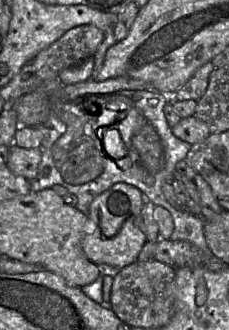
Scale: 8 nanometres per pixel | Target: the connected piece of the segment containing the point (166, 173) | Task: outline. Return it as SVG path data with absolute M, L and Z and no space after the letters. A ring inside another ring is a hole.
M60 79L42 84L35 90L45 91L51 102L51 112L43 124L47 130L47 140L44 140L42 161L38 168L38 175L30 181L31 192L51 189L54 185L65 187L69 193L78 199L76 208L88 216L92 201L101 193L117 183L125 183L141 191L147 201L155 206L162 206L171 214L174 230L170 239L173 241L187 241L202 252L208 252L203 226L204 219L189 211L181 211L171 206L162 193L162 185L174 179L176 164L186 159L191 145L177 138L168 125L164 107L171 101L170 97L155 91L124 90L116 93L84 96L75 101L62 99L62 83Z

